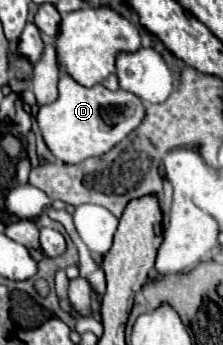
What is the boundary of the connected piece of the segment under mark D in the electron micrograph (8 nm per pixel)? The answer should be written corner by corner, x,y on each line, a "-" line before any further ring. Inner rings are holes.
68,73
60,75
58,91
60,97
50,105
42,105
36,119
48,149
64,163
80,163
88,157
108,153
114,145
128,137
146,115
142,101
134,97
134,93
124,89
110,91
100,83
94,87
84,87
78,85
78,81
74,81

